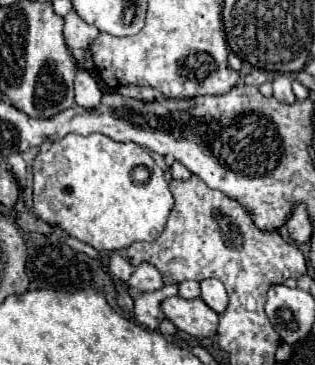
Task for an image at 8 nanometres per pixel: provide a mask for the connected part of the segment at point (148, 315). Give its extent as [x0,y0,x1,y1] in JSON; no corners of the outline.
[134,284,178,328]

